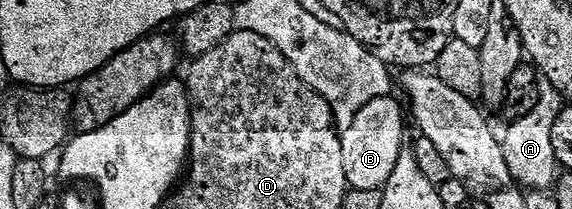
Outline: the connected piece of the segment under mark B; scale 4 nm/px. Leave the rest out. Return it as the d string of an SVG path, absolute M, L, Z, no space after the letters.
M388 96L365 104L365 108L361 108L361 112L357 112L353 124L349 124L349 128L342 131L341 160L345 160L345 176L348 187L352 190L360 190L361 188L383 190L389 176L393 176L393 168L397 168L397 160L405 148L405 142L403 142L403 114L405 118L405 110L404 107L402 110L393 99L394 97Z

